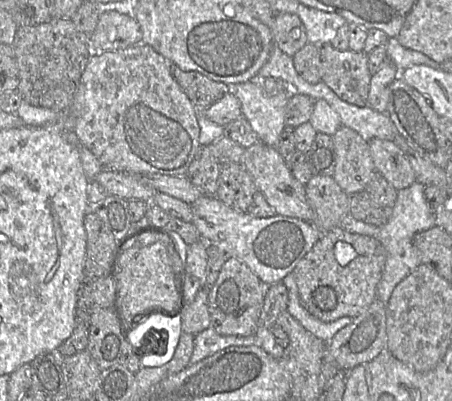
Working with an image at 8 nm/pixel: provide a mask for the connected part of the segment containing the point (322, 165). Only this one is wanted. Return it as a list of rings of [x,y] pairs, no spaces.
[[[317,132],[305,158],[313,176],[333,176],[336,155],[332,136]]]

